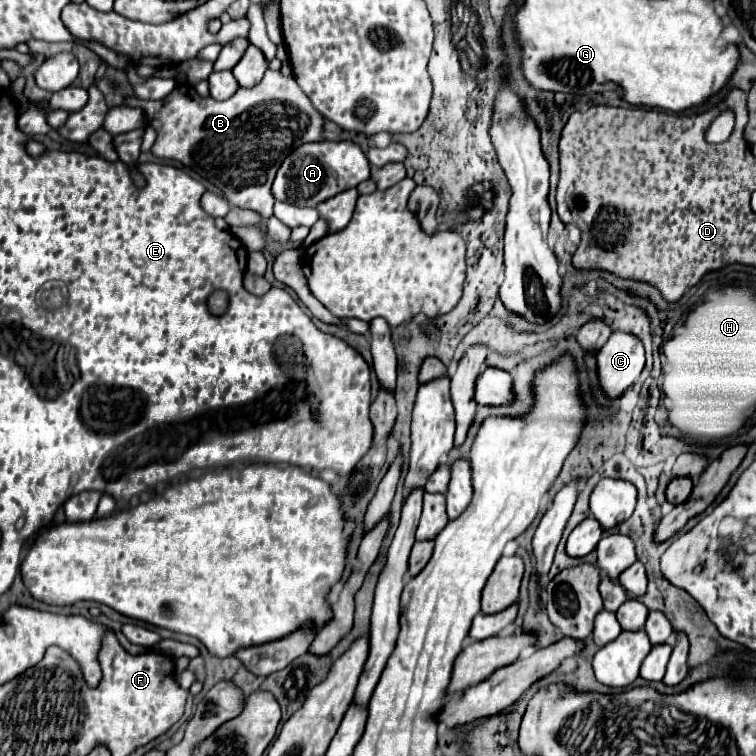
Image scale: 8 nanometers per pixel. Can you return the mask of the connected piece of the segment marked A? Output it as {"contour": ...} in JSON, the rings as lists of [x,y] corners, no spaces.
{"contour":[[[352,141],[306,143],[300,145],[296,151],[292,151],[280,165],[272,185],[272,195],[284,203],[300,207],[318,207],[322,201],[346,189],[358,187],[358,183],[366,181],[368,177],[370,177],[370,163],[356,143]]]}

